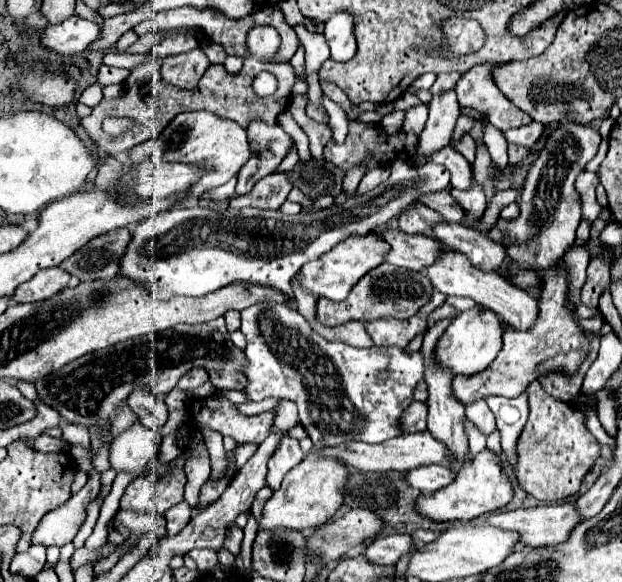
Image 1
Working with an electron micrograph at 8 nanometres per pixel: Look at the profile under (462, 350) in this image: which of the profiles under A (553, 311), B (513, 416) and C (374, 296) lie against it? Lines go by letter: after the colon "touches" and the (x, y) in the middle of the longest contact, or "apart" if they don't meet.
A: touches (488, 364)
B: apart
C: apart

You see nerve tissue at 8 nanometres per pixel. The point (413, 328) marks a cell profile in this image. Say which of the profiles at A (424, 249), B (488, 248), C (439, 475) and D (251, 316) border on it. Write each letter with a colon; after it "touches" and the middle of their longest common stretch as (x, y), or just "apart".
A: apart
B: apart
C: apart
D: touches (389, 345)

